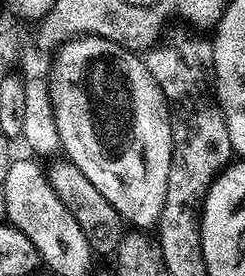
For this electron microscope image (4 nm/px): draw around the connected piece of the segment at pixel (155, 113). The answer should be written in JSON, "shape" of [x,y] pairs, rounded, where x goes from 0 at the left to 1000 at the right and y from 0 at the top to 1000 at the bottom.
{"shape":[[[331,130],[294,145],[237,178],[224,214],[233,221],[216,232],[216,279],[196,279],[192,301],[216,370],[229,457],[249,500],[245,540],[294,594],[322,601],[322,616],[339,616],[343,638],[388,670],[388,688],[404,688],[404,703],[420,703],[420,717],[437,717],[437,732],[453,732],[453,746],[469,746],[469,761],[494,779],[494,793],[510,801],[514,815],[559,833],[637,830],[649,775],[665,775],[665,717],[682,717],[682,630],[698,620],[698,543],[706,533],[698,529],[690,373],[673,366],[673,348],[649,326],[633,283],[616,283],[588,214],[555,185],[494,174],[469,152],[420,145],[400,130]]]}

